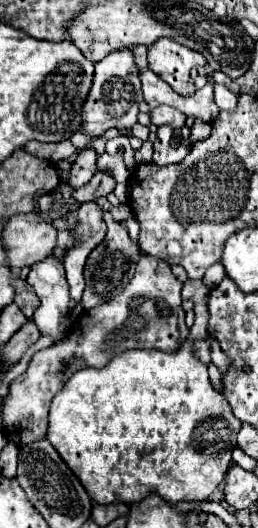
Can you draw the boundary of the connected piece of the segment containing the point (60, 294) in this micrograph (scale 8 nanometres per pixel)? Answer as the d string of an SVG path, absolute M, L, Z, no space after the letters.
M46 257L44 261L38 261L30 267L30 273L26 279L34 287L34 291L38 293L38 297L42 301L34 313L34 321L40 327L42 335L52 335L54 341L64 339L66 329L62 327L62 319L70 311L70 293L68 293L68 283L66 283L66 275L64 275L64 265L56 257Z

